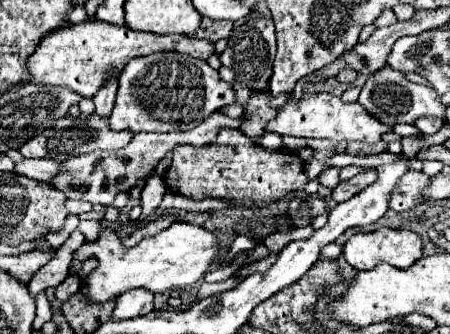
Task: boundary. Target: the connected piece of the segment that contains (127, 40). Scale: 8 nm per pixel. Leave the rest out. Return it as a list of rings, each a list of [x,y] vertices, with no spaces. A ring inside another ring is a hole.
[[[85,20],[85,22],[81,22],[81,24],[69,24],[67,28],[57,28],[55,32],[49,32],[47,36],[43,36],[43,40],[39,40],[39,44],[35,46],[35,52],[25,60],[25,64],[27,64],[27,72],[29,72],[29,76],[31,76],[31,80],[29,82],[25,82],[23,86],[27,86],[27,84],[47,84],[47,86],[63,86],[63,88],[71,88],[73,92],[79,92],[81,96],[93,96],[97,90],[99,90],[99,86],[105,82],[105,78],[107,78],[107,72],[121,72],[123,70],[123,66],[131,60],[131,58],[137,58],[137,56],[147,56],[147,54],[151,54],[151,52],[159,52],[159,50],[175,50],[175,52],[183,52],[183,54],[189,54],[189,56],[195,56],[195,58],[207,58],[209,54],[213,54],[215,52],[215,48],[213,48],[213,44],[209,44],[209,42],[205,42],[205,40],[197,40],[197,38],[189,38],[189,36],[183,36],[183,34],[179,34],[179,36],[155,36],[153,32],[135,32],[135,30],[131,30],[131,28],[127,28],[127,26],[115,26],[115,24],[103,24],[101,20]]]

